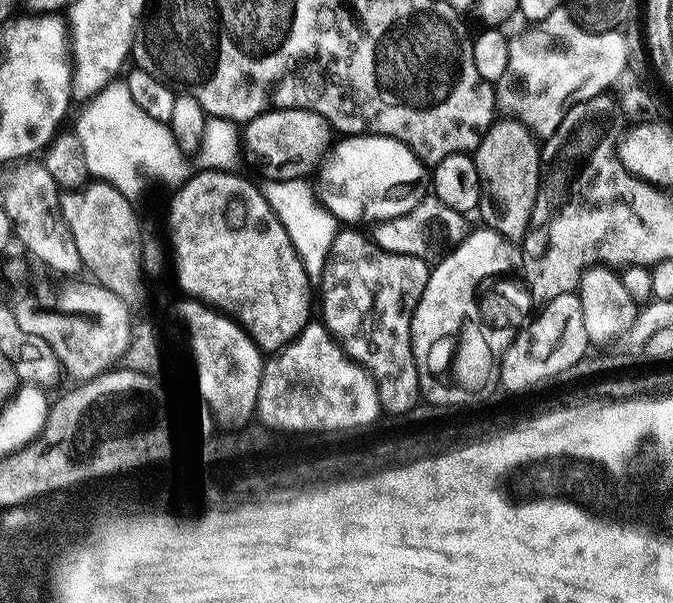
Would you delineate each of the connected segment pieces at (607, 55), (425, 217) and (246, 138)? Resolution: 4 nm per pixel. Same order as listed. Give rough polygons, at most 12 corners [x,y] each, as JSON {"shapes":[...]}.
{"shapes":[[[567,7],[512,36],[499,107],[537,137],[625,75]],[[434,194],[377,221],[388,253],[435,262],[468,232],[463,213]],[[304,108],[243,125],[242,156],[265,181],[319,169],[330,125]]]}

